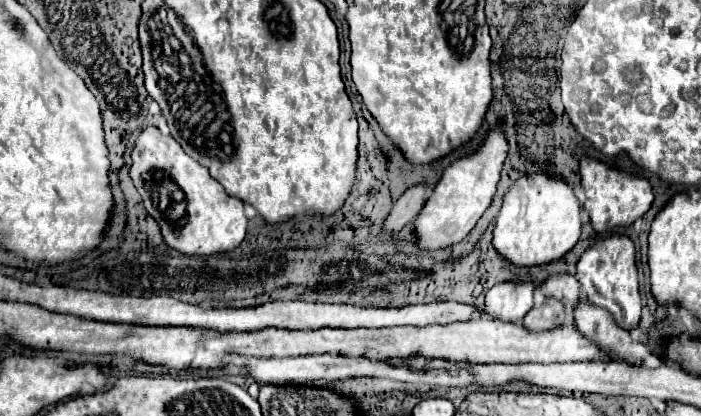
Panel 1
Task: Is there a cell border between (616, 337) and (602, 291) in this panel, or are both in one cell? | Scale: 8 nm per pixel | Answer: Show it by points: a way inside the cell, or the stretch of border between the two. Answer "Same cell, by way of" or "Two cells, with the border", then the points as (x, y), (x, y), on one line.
Two cells, with the border (582, 294), (588, 297), (588, 300), (593, 305), (609, 310), (609, 313), (613, 316), (613, 321), (616, 321), (617, 325), (630, 331)

